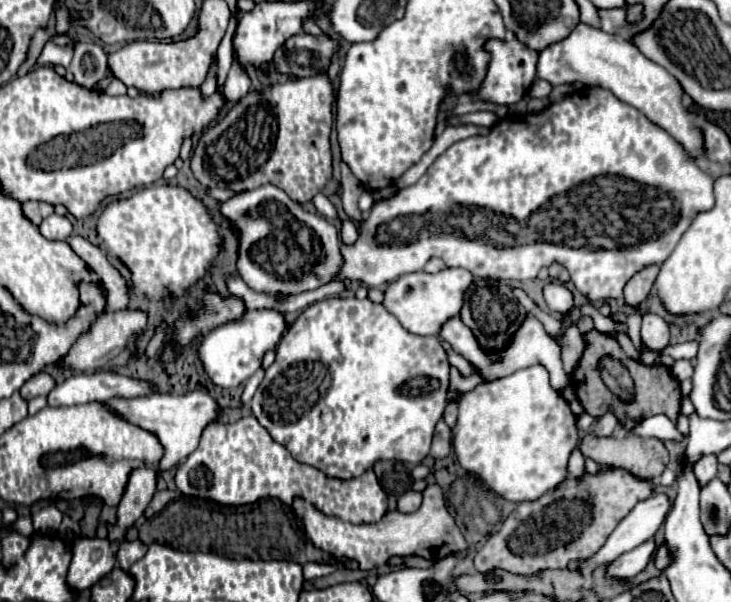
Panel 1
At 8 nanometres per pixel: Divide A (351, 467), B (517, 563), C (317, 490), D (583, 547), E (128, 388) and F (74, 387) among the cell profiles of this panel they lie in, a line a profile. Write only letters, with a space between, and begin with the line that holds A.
A
B D
C
E F

